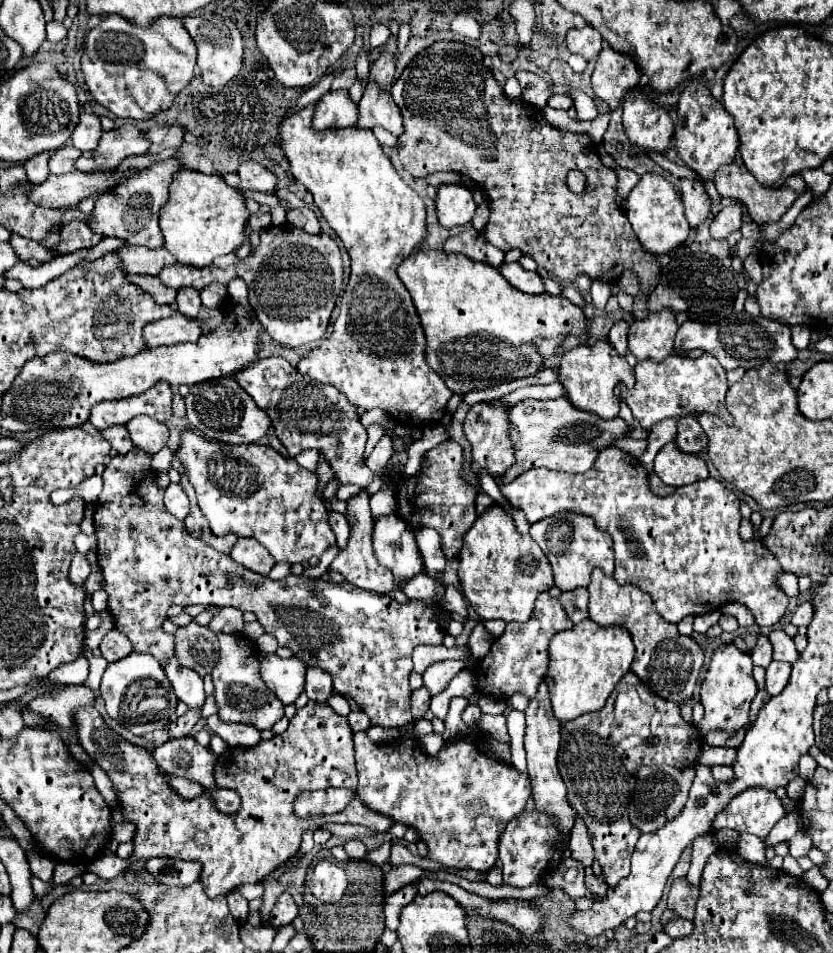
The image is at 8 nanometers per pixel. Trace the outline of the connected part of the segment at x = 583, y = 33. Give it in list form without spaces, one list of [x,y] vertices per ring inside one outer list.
[[[584,26],[580,30],[572,28],[566,34],[566,48],[572,54],[580,54],[584,60],[592,60],[602,50],[602,36],[592,26]]]

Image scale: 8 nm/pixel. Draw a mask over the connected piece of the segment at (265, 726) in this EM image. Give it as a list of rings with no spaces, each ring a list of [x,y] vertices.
[[[218,632],[218,644],[220,644],[220,660],[210,674],[214,682],[218,716],[224,722],[242,722],[258,730],[270,730],[284,716],[284,704],[278,702],[278,698],[274,698],[274,694],[270,694],[268,686],[262,682],[258,662],[260,650],[256,642],[252,642],[244,634]]]

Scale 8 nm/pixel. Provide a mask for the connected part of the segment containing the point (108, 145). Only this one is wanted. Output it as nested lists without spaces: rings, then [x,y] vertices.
[[[124,124],[110,132],[104,132],[96,150],[82,154],[76,160],[76,170],[80,172],[110,172],[126,156],[144,154],[148,150],[146,136],[132,124]]]

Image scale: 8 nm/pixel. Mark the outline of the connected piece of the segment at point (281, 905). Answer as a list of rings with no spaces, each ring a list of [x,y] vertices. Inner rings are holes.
[[[284,892],[284,894],[280,894],[278,902],[276,902],[274,908],[272,908],[270,926],[274,926],[274,928],[288,926],[296,916],[298,916],[298,906],[296,906],[294,898],[292,898],[288,892]]]

